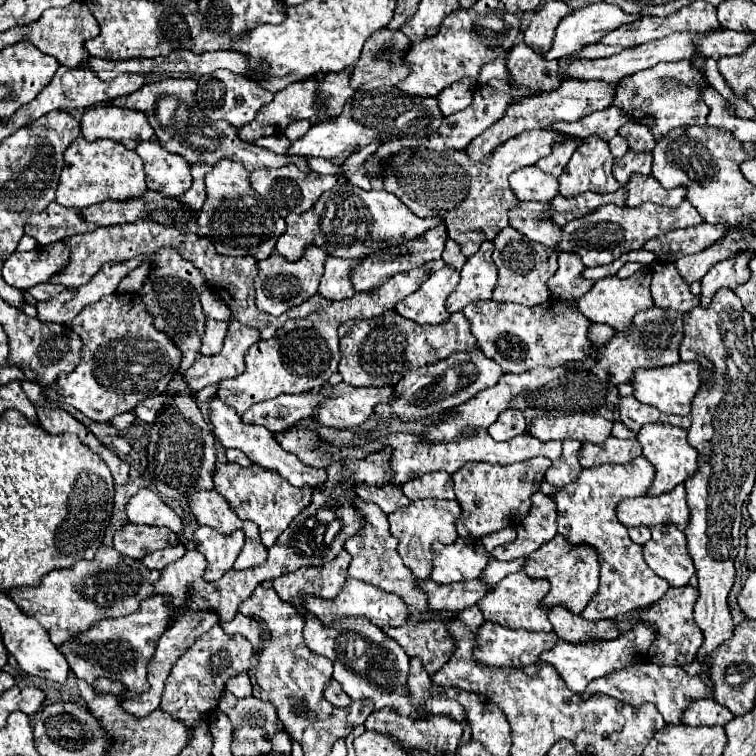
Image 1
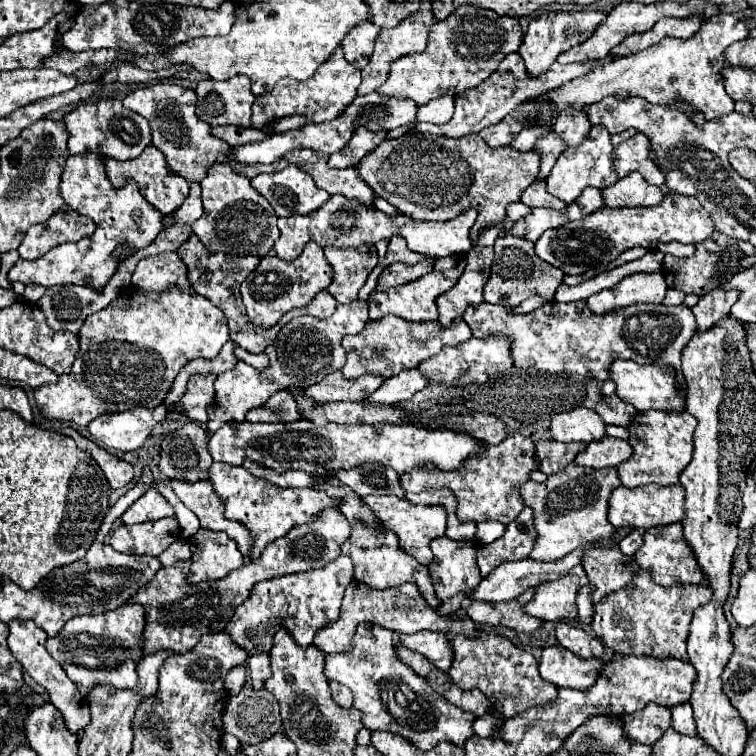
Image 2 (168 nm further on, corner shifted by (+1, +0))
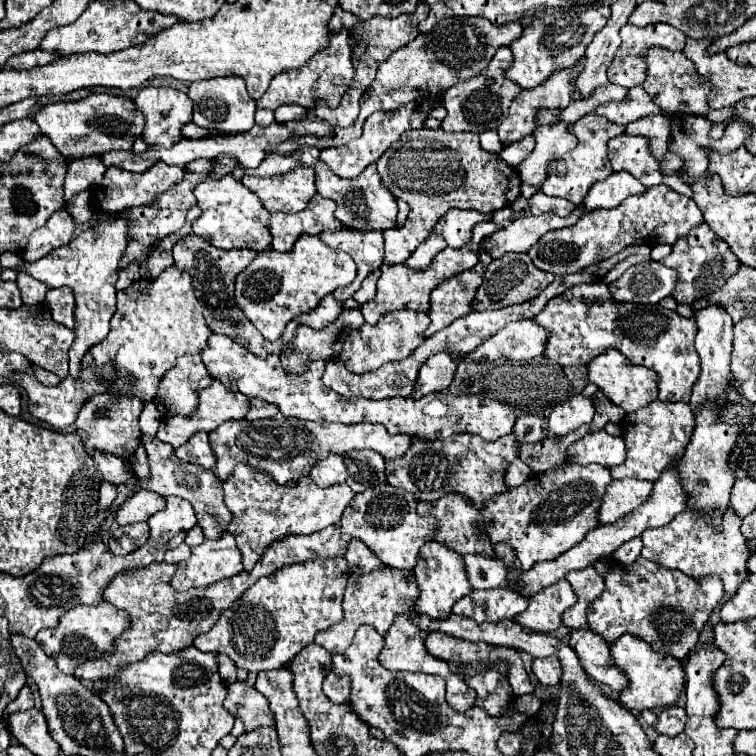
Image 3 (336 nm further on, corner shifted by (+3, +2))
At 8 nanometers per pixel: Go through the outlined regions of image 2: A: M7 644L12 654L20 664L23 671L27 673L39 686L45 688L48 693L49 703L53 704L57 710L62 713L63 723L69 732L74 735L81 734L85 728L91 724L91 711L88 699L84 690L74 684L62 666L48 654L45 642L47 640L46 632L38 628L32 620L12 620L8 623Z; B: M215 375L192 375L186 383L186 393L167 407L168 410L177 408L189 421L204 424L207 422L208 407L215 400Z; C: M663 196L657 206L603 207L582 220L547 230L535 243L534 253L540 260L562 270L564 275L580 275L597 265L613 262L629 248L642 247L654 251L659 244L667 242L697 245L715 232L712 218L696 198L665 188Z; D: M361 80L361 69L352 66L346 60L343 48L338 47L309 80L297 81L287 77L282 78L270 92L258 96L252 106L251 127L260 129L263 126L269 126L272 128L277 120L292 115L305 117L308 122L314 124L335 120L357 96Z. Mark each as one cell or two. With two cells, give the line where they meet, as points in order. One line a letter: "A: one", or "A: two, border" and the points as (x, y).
A: one
B: one
C: one
D: one

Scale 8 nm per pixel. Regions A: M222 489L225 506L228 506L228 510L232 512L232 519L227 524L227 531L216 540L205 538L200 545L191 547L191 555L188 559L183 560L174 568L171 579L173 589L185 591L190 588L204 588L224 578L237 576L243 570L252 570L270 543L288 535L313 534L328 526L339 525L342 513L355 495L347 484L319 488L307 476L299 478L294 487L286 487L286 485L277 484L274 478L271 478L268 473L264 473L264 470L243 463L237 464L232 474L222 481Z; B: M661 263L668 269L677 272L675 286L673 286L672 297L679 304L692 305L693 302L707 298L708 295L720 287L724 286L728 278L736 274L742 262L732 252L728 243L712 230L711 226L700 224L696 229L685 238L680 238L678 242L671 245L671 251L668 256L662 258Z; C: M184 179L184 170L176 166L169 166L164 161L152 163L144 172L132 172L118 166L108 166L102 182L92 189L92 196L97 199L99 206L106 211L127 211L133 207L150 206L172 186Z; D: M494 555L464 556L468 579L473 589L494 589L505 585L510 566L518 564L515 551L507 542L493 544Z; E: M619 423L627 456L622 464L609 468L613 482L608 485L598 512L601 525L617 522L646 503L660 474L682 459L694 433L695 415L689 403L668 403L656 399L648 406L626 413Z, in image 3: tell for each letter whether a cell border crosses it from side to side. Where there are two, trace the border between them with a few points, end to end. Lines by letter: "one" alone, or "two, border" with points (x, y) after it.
A: two, border (227, 530), (233, 537), (239, 550), (243, 569)
B: one
C: one
D: one
E: two, border (613, 479), (620, 479), (626, 476), (650, 479), (655, 482)

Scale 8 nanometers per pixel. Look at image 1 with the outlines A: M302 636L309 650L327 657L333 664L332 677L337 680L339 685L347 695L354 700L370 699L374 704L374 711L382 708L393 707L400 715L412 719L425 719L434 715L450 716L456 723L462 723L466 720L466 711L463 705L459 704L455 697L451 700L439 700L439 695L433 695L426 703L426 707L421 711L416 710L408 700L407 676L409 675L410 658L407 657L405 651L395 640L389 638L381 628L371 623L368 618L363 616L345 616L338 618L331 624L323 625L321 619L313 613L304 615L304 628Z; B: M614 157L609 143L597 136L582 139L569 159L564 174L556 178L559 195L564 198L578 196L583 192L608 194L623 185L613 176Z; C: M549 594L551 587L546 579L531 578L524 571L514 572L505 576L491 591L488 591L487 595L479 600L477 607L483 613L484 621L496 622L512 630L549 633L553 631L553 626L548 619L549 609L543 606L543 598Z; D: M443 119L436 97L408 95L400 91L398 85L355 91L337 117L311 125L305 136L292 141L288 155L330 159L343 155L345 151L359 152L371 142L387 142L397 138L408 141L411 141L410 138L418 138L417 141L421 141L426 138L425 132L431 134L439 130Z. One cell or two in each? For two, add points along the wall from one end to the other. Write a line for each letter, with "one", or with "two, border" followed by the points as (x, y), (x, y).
A: one
B: one
C: one
D: one

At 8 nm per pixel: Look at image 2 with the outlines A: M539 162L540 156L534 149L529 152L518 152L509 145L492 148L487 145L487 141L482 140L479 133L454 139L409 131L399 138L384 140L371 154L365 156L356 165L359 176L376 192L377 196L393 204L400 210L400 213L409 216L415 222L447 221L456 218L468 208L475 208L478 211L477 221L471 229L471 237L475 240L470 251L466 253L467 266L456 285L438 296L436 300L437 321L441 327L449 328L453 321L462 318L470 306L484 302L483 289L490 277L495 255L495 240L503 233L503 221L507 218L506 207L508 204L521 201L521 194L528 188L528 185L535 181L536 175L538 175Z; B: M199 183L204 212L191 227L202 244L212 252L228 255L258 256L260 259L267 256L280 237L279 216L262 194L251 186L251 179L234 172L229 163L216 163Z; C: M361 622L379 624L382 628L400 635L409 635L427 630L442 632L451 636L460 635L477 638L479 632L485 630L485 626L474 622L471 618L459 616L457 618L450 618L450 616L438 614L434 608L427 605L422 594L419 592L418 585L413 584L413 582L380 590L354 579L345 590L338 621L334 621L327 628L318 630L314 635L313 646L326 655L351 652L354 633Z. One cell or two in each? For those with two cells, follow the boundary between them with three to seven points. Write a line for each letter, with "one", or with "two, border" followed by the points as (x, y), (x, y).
A: two, border (502, 223), (498, 222), (484, 227), (475, 238)
B: one
C: one

